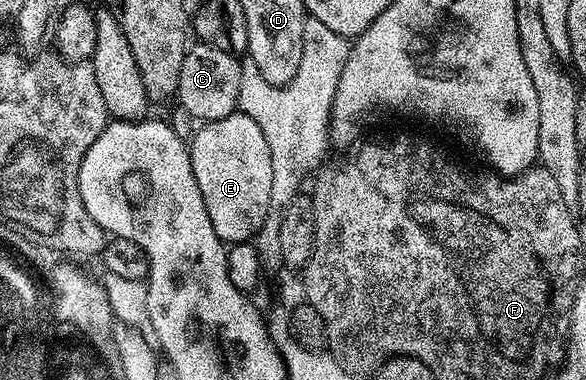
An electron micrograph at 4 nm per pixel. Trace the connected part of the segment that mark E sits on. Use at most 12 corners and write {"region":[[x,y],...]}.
{"region":[[248,115],[207,121],[190,162],[223,243],[272,200],[272,151]]}

